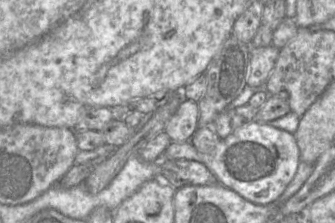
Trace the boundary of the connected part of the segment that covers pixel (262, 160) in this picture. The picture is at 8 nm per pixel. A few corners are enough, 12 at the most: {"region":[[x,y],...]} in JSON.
{"region":[[256,120],[202,154],[162,158],[203,163],[223,186],[273,205],[293,180],[294,134]]}

